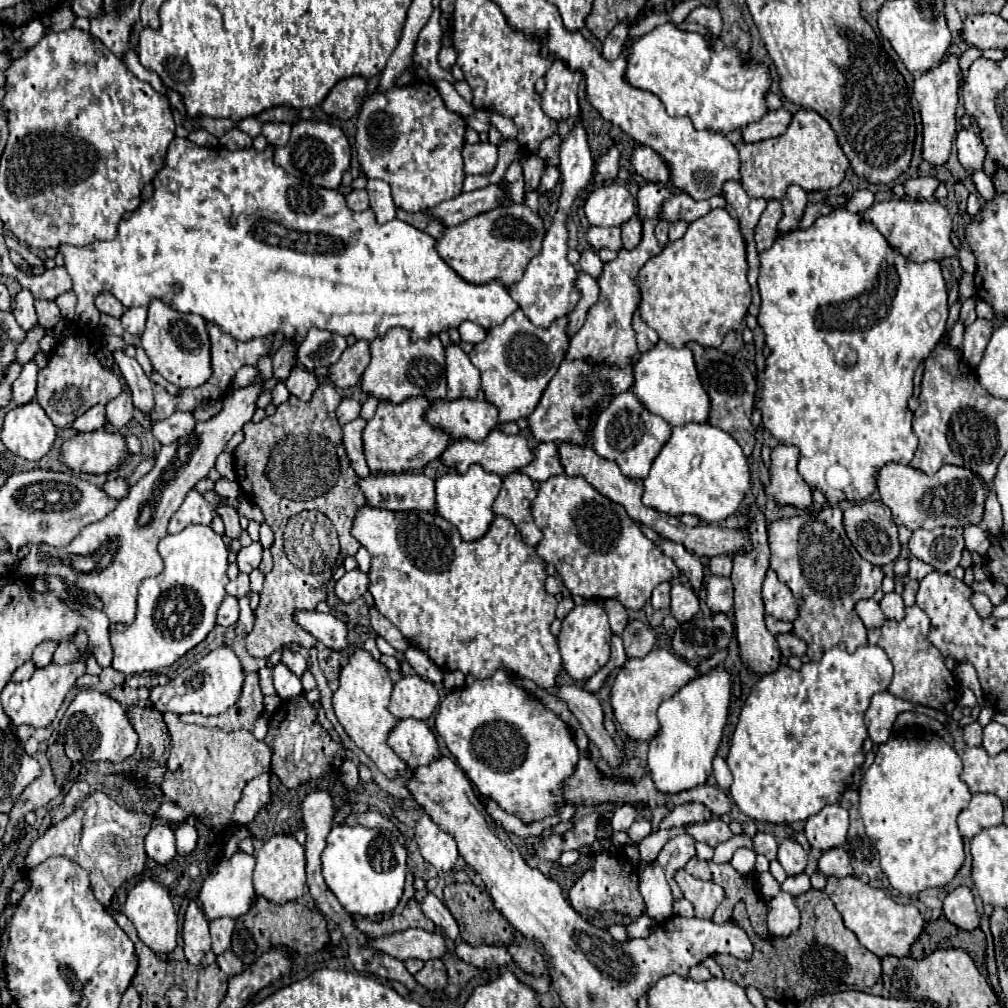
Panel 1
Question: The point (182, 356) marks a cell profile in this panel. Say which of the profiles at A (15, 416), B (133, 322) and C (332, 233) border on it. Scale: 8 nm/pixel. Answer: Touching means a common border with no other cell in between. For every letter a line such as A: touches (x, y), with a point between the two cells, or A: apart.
A: apart
B: touches (145, 323)
C: touches (175, 309)

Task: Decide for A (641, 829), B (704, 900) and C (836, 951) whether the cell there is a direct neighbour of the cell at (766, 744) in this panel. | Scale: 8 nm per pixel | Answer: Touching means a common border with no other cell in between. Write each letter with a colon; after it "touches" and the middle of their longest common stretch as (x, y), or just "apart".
A: apart
B: apart
C: apart

